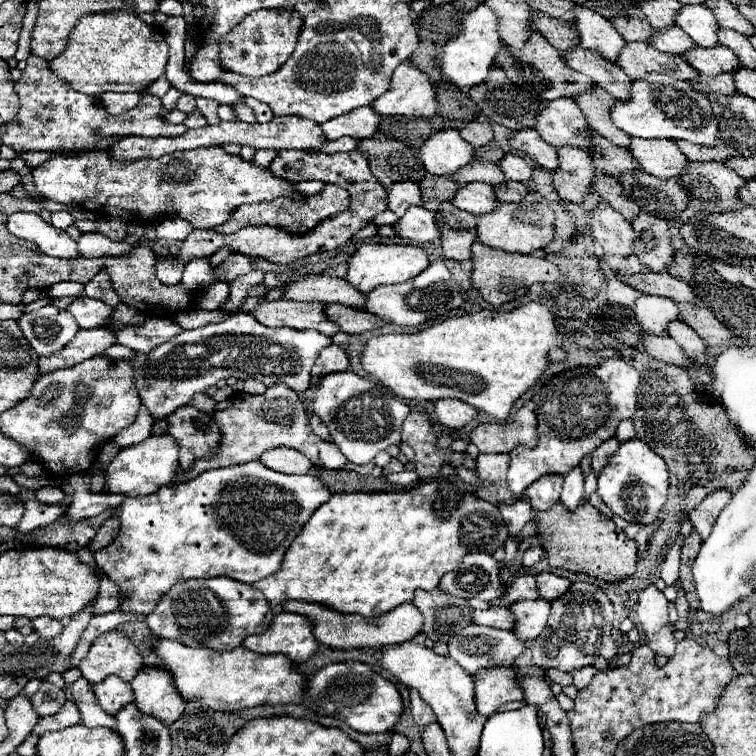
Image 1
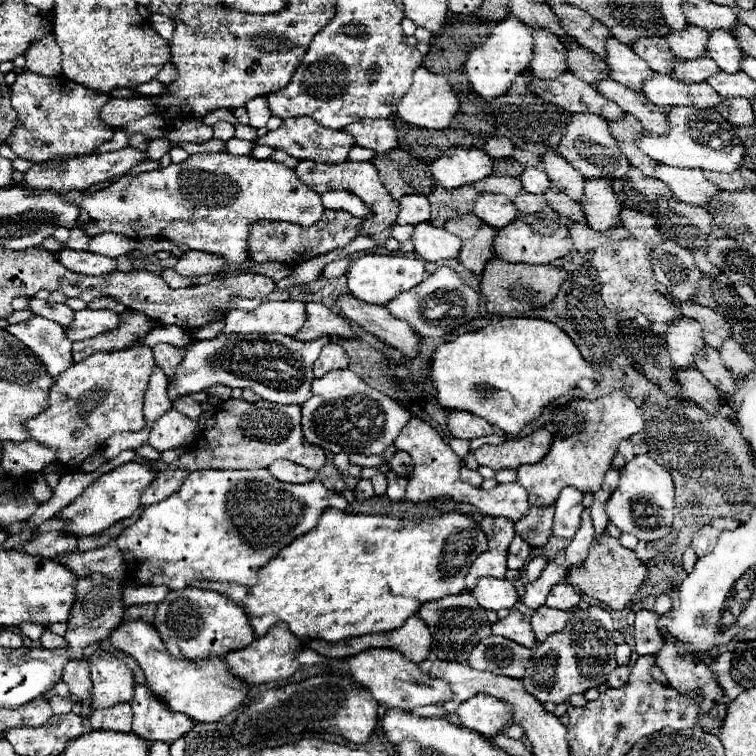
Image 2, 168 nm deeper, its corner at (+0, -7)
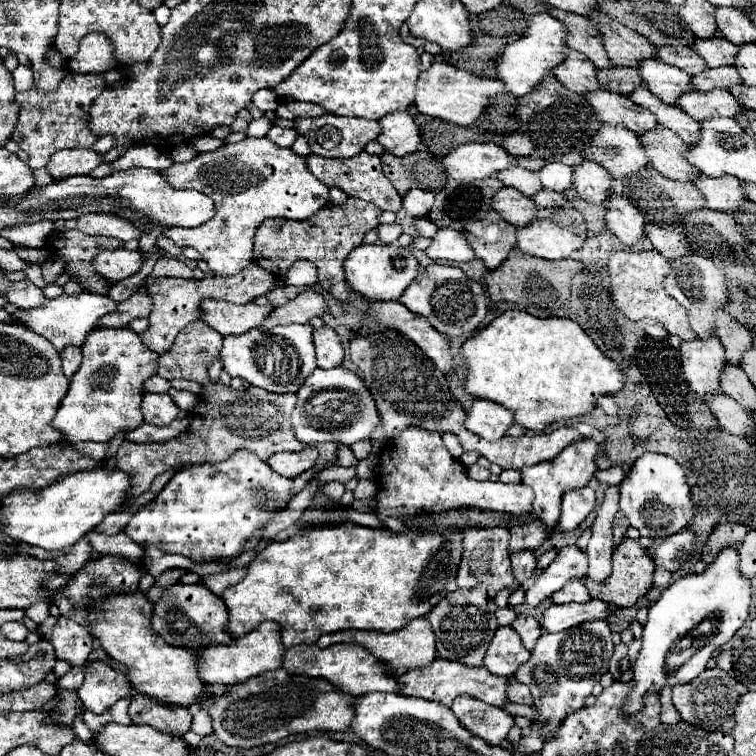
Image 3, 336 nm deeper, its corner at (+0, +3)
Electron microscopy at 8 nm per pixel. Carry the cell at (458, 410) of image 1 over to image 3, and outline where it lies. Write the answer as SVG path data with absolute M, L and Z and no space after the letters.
M476 399L464 425L468 431L480 435L486 441L498 441L514 425L514 413L494 401Z

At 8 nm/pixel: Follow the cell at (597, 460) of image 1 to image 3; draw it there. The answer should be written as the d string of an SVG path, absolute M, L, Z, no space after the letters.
M608 487L606 497L598 509L596 515L596 523L592 527L592 539L586 547L586 555L590 561L590 571L588 577L596 583L604 583L610 573L612 573L612 553L614 553L614 545L612 545L612 521L618 507L618 487Z

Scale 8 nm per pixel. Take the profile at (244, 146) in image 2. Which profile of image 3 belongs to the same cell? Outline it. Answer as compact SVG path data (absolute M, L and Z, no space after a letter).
M260 117L250 123L246 133L248 133L248 137L264 137L270 131L270 127L272 127L272 123L266 117Z

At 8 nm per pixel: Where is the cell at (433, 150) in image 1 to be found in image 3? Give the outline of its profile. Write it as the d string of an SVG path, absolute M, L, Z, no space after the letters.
M466 143L448 153L442 161L452 179L474 181L510 169L516 163L516 157L494 143Z

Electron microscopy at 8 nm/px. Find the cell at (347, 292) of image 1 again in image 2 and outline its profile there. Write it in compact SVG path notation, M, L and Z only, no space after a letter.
M350 293L340 295L336 305L350 321L358 323L380 341L398 347L406 357L414 357L418 353L420 337L416 337L416 333L404 321L394 319L386 307L354 299Z

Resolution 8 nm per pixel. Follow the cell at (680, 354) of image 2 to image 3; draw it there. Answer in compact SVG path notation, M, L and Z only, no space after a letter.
M718 337L710 341L686 341L680 347L680 355L684 377L700 401L706 403L710 395L722 393L720 377L726 367L726 357Z

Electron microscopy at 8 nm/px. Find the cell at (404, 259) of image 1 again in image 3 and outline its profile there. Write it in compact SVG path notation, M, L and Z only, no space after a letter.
M362 243L356 249L352 249L344 259L344 273L346 273L348 285L362 297L370 301L396 301L406 291L410 281L416 277L418 261L410 253L410 249L404 249L404 247L382 245L382 243L378 245Z

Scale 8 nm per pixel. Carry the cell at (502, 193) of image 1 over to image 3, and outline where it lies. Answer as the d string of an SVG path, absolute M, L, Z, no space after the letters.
M542 189L536 197L532 197L536 201L536 205L540 207L564 207L568 203L564 193L558 191L550 191L550 189Z

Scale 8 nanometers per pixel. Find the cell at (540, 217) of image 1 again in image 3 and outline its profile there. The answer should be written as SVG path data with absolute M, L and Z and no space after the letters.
M566 207L540 209L540 217L536 221L532 221L532 225L518 229L518 251L534 255L534 257L542 257L542 259L558 261L558 259L570 257L572 251L580 249L584 245L586 237L588 237L588 227L586 227L586 221L580 211L566 209Z

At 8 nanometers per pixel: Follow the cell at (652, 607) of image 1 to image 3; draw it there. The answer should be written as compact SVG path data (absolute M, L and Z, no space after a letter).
M718 667L704 669L692 683L672 689L672 701L676 711L680 713L680 719L694 727L722 733L730 733L734 729L734 709L738 705L736 679Z

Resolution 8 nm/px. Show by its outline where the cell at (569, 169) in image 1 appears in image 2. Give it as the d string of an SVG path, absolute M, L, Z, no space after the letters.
M586 179L584 181L584 199L580 207L586 215L586 223L592 229L606 231L612 225L620 225L620 209L622 205L616 201L616 195L606 179Z

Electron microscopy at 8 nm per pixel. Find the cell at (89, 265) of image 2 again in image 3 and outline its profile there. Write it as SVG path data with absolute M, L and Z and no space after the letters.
M106 249L106 253L100 253L100 257L96 257L96 261L92 265L102 277L106 277L112 283L118 283L126 277L136 275L140 271L144 259L146 257L140 251L128 251L128 249L108 251Z

